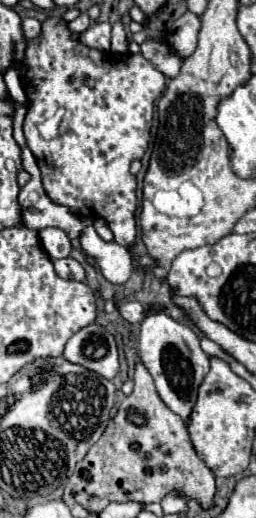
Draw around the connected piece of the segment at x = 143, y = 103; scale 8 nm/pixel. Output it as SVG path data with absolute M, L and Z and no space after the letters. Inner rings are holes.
M48 17L46 21L42 21L42 33L36 39L26 41L22 65L26 67L22 73L22 85L30 85L26 87L30 107L24 119L24 137L38 161L44 191L54 203L68 207L72 213L84 219L104 219L114 233L114 241L126 249L132 249L136 239L134 213L138 183L136 177L130 173L130 163L134 159L140 159L148 149L154 101L166 89L166 75L160 73L140 53L108 55L84 47L80 41L72 39L72 31L60 17ZM58 107L66 107L66 115L60 125L60 135L52 141L42 141L36 131L36 125L42 123L46 117L52 117L58 111Z

